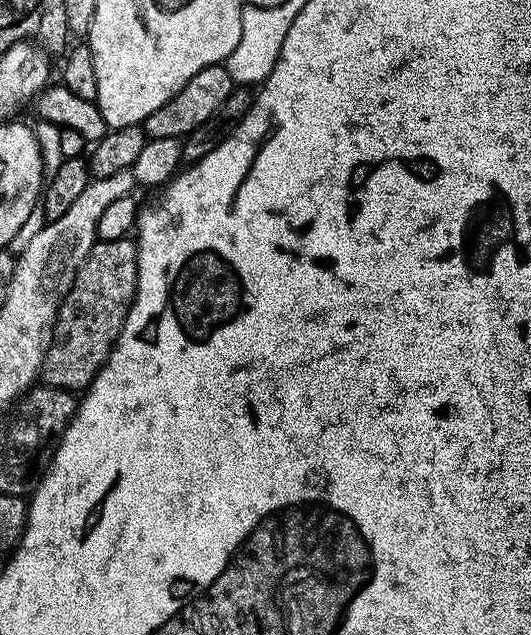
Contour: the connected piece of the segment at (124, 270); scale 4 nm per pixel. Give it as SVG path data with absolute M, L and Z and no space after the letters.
M135 239L97 240L86 262L76 271L72 289L60 304L52 345L44 355L42 380L47 387L67 388L73 394L87 389L116 345L126 314L136 297L137 286Z

